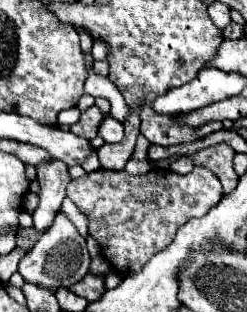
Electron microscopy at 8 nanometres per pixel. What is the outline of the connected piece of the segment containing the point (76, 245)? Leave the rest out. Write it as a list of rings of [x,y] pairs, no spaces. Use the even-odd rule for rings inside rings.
[[[58,212],[51,227],[43,233],[24,260],[20,260],[18,272],[26,282],[56,290],[60,286],[70,286],[80,282],[90,268],[90,256],[86,250],[86,240],[80,236],[76,226],[66,218],[64,212]]]

